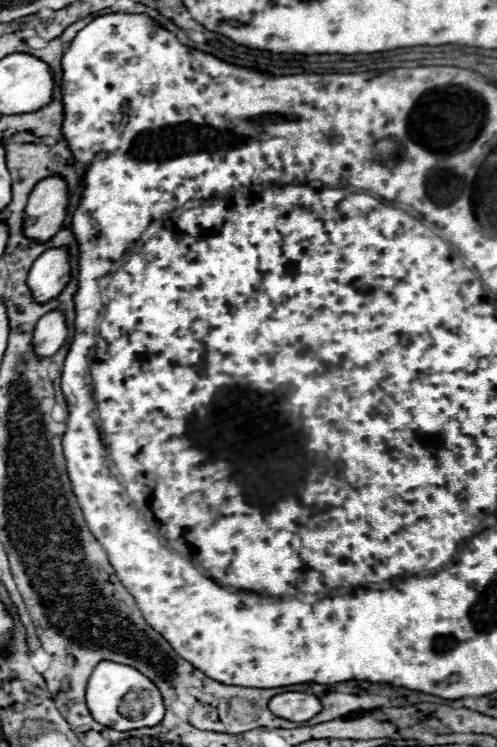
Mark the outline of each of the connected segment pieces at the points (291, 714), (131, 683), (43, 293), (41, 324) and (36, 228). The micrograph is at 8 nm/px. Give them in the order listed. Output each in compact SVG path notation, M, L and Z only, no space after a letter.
M280 693L270 699L268 709L282 719L304 723L320 713L322 705L312 693Z
M100 661L92 671L86 687L86 705L98 723L116 731L154 727L164 717L164 703L158 687L134 667L114 661Z
M48 249L32 263L26 283L36 303L48 303L60 295L68 279L70 263L66 249Z
M50 311L36 325L36 331L32 335L32 349L42 359L52 357L64 345L66 335L68 329L62 311Z
M42 179L30 193L28 205L24 209L22 235L36 243L46 243L52 239L66 217L66 201L68 185L64 179Z

